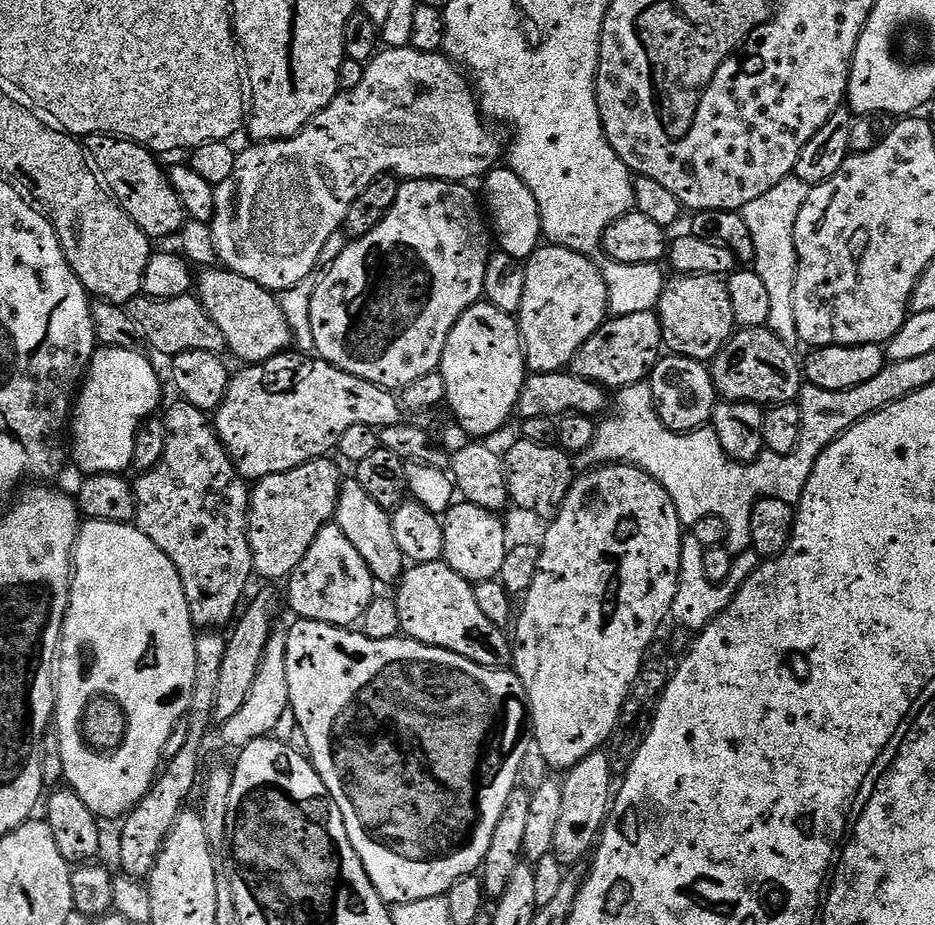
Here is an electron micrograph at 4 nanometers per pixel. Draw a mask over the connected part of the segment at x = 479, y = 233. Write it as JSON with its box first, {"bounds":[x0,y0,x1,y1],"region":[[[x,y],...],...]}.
{"bounds":[310,180,490,390],"region":[[[404,180],[397,187],[394,202],[382,218],[382,222],[378,222],[378,226],[374,226],[370,234],[345,243],[342,254],[338,254],[336,261],[327,265],[325,272],[328,273],[316,280],[316,289],[310,302],[310,326],[314,334],[314,352],[319,359],[340,368],[346,374],[354,374],[366,382],[374,382],[380,388],[389,390],[402,390],[410,386],[410,382],[418,382],[422,374],[430,374],[439,369],[440,359],[452,328],[458,322],[460,315],[477,303],[484,294],[484,278],[490,255],[490,247],[488,248],[490,232],[486,227],[485,217],[482,212],[480,217],[480,212],[476,209],[476,200],[468,188],[471,187],[446,180]]]}

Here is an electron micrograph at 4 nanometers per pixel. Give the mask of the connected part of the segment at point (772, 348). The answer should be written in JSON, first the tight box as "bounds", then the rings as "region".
{"bounds":[710,326,804,406],"region":[[[766,326],[739,329],[717,354],[710,371],[717,395],[727,403],[761,406],[793,403],[799,397],[804,382],[798,360]]]}

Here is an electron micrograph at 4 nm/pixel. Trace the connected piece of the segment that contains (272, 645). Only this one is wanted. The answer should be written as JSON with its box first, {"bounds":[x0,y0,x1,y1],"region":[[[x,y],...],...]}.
{"bounds":[219,630,290,750],"region":[[[280,630],[273,631],[268,639],[266,650],[262,654],[262,662],[258,666],[258,674],[254,678],[254,686],[250,686],[250,696],[242,702],[242,710],[234,714],[226,723],[219,725],[220,736],[233,750],[244,748],[250,742],[262,740],[273,735],[272,732],[280,724],[280,719],[290,712],[288,702],[288,683],[286,682],[286,642],[287,635]]]}

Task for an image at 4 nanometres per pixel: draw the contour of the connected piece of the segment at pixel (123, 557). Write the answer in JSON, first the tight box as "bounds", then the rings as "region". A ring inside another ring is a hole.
{"bounds":[54,522,198,820],"region":[[[99,522],[81,523],[76,544],[73,548],[73,573],[70,598],[68,608],[64,615],[64,625],[60,631],[60,647],[58,649],[58,659],[54,667],[54,683],[56,685],[56,711],[54,713],[54,732],[56,728],[56,740],[60,743],[60,764],[64,767],[64,776],[68,779],[67,787],[86,802],[86,806],[97,818],[104,816],[108,820],[123,818],[139,804],[141,798],[151,789],[152,785],[162,768],[160,755],[164,752],[164,747],[168,744],[168,739],[172,736],[172,731],[176,728],[176,723],[188,712],[188,707],[192,704],[192,691],[196,688],[196,635],[198,629],[192,622],[190,606],[186,602],[184,587],[180,581],[178,570],[174,562],[150,538],[145,532],[141,532],[135,523],[130,524],[101,524]],[[86,686],[86,694],[82,696],[82,688]],[[84,712],[90,712],[96,724],[100,726],[100,742],[94,744],[94,748],[84,746],[86,742],[80,738],[80,732],[76,726],[84,720]]]}

